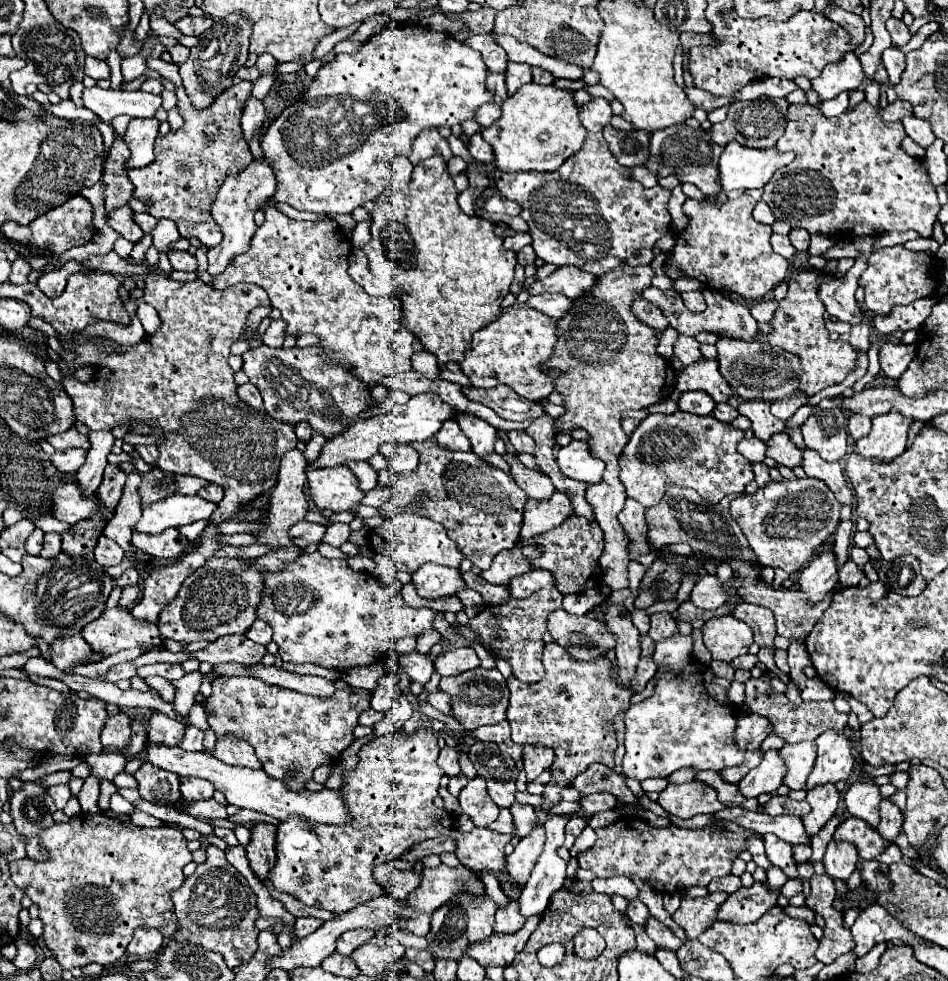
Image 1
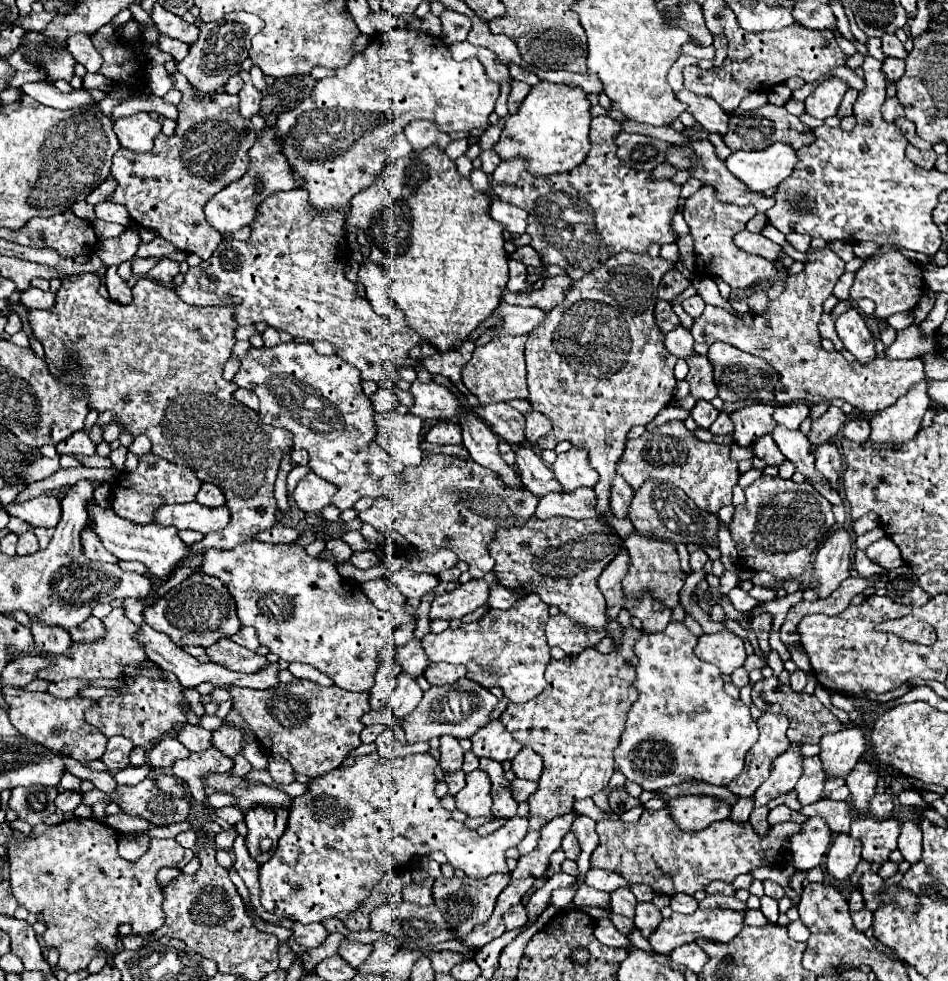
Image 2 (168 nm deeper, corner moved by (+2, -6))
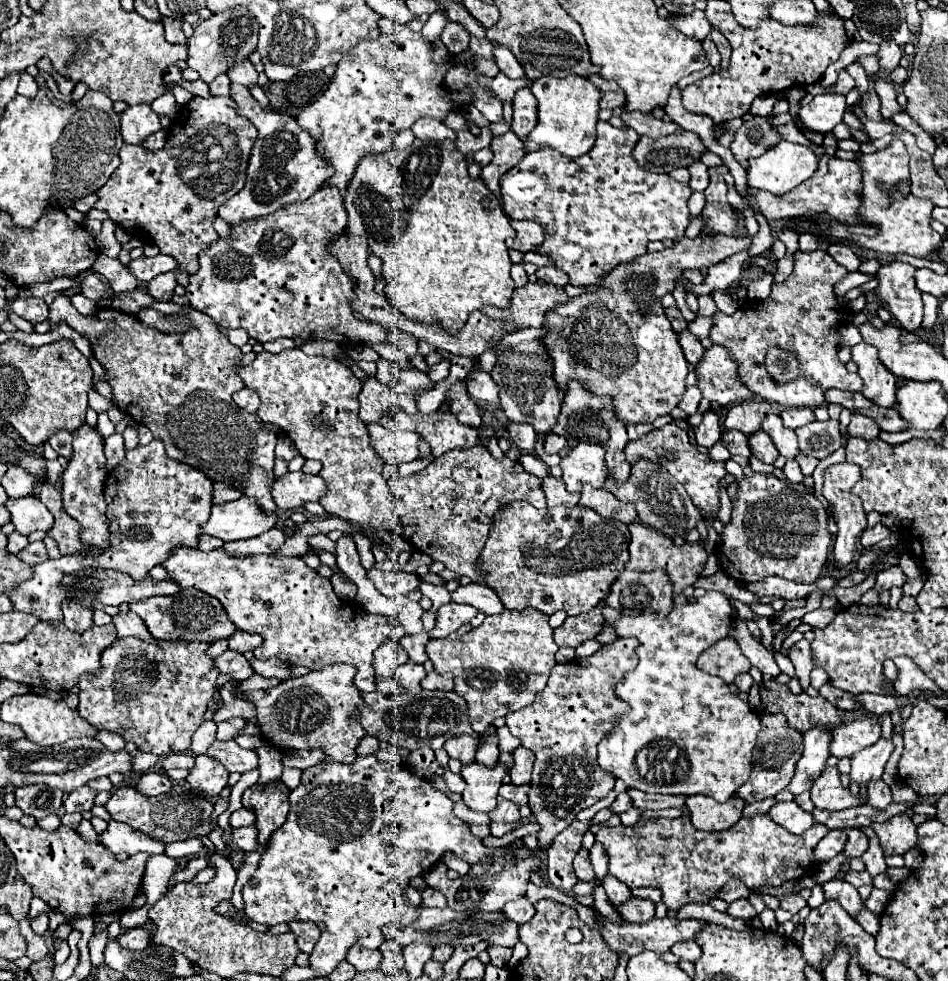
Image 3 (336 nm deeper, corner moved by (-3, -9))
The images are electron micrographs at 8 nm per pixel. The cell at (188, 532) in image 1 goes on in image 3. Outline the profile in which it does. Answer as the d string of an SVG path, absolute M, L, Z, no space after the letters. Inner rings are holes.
M201 535L199 537L199 549L213 551L213 549L219 549L219 547L223 547L223 541L221 539L215 539L211 535Z

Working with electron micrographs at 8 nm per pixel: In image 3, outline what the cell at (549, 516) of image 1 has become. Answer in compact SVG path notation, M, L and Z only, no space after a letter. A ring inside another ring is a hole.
M591 485L583 487L581 505L591 507L599 515L621 521L621 523L631 523L637 519L635 507L631 507L631 503L623 503L623 501L615 499L615 495L611 495L605 487L601 487L601 489L595 489Z

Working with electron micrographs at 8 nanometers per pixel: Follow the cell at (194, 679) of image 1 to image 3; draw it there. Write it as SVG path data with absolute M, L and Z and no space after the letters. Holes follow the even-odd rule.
M133 611L113 615L111 621L113 621L113 625L117 627L117 635L119 635L119 637L135 635L135 637L139 637L139 639L145 639L145 641L149 641L149 643L155 643L155 639L151 637L151 633L147 631L147 627L145 627L143 621L139 619L139 615L135 615Z

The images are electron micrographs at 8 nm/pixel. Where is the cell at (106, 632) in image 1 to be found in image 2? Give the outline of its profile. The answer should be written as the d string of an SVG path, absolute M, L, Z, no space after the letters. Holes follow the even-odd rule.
M90 616L90 618L84 620L80 626L70 628L68 632L70 632L70 636L72 636L74 642L88 644L88 642L94 642L94 640L102 638L102 636L106 634L106 628L104 628L102 620L98 620L96 616Z

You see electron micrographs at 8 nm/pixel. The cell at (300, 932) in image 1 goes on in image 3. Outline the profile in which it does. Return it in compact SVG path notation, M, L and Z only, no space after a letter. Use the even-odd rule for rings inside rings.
M291 921L289 929L295 933L299 949L303 953L311 953L315 943L317 943L317 939L319 939L319 935L321 935L319 927L315 923L311 923L311 921Z

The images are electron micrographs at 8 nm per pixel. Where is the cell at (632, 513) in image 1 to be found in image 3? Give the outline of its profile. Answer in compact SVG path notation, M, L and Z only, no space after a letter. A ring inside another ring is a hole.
M571 379L571 383L567 383L567 391L563 393L563 407L561 407L559 419L557 419L555 427L551 429L551 433L563 435L569 441L571 439L601 441L601 445L605 449L605 463L607 463L609 475L613 475L617 481L625 481L629 477L631 465L627 463L625 453L623 453L623 449L629 441L627 431L625 431L625 423L615 415L615 407L611 407L611 399L591 395L589 391L585 391L583 383L579 383L577 379Z

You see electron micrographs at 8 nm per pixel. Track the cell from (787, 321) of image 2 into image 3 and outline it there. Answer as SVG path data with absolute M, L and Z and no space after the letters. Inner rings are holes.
M815 249L811 253L795 253L795 269L783 283L773 283L771 295L761 301L745 301L733 315L715 313L715 325L711 327L711 341L723 345L731 359L739 367L739 379L749 391L779 405L781 409L791 407L819 407L825 403L827 389L861 391L863 381L857 373L849 373L837 359L839 351L839 329L849 321L847 307L833 293L833 285L847 275L829 253ZM769 347L781 347L791 351L799 359L799 379L777 385L765 371L765 353Z

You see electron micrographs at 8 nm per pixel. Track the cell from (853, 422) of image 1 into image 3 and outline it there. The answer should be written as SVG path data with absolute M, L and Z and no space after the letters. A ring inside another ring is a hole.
M853 413L851 415L851 423L849 423L847 429L849 429L849 435L851 437L861 437L865 441L875 439L879 435L879 431L881 431L879 425L873 419L869 419L865 415L859 415L859 413Z

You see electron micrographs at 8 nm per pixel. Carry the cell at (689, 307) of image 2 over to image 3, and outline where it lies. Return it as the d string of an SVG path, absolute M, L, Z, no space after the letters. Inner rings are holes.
M699 295L697 301L699 301L699 315L709 317L709 315L717 313L717 305L715 305L715 301L713 301L711 295Z

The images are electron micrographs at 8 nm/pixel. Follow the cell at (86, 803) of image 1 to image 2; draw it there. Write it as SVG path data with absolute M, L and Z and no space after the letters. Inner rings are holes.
M152 778L142 780L138 786L117 786L112 794L94 788L83 794L82 803L93 806L97 802L106 800L116 802L121 811L142 816L156 826L168 826L174 822L182 822L190 814L190 802L184 798L174 798L166 792L162 792L158 786L152 790Z

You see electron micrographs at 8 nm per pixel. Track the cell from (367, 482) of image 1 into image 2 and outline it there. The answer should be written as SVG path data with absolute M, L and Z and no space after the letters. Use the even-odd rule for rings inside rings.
M288 342L274 348L250 348L248 356L240 362L240 370L234 376L234 384L254 392L260 398L260 420L270 426L286 428L294 434L294 448L304 448L310 454L310 468L324 480L338 486L332 500L340 510L352 508L362 496L380 498L390 490L390 456L374 444L376 424L374 406L362 390L362 380L358 368L344 362L340 356L322 356L310 342Z

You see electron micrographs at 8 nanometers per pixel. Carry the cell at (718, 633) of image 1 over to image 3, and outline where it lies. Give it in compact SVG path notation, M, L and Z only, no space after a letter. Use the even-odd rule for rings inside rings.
M727 637L717 641L715 645L711 645L709 649L705 649L699 655L697 667L709 675L721 677L725 683L733 683L733 679L739 673L749 671L751 663L749 659L743 655L741 647L737 645L735 639Z

